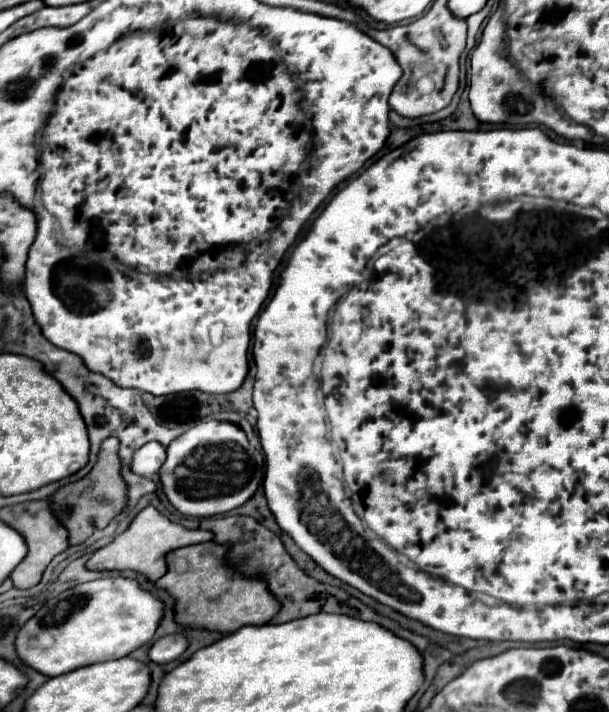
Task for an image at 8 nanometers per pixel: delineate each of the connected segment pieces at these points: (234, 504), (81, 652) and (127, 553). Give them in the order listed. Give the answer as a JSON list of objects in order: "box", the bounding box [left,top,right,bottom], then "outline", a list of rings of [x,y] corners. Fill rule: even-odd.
[{"box":[130,420,264,518],"outline":[[[208,420],[192,426],[168,448],[160,442],[144,444],[134,452],[130,470],[146,478],[160,470],[160,484],[168,502],[184,516],[206,518],[230,512],[252,498],[264,480],[264,454],[250,446],[244,430],[236,424]]]},{"box":[14,578,164,678],"outline":[[[102,578],[78,584],[48,600],[18,632],[14,646],[20,660],[52,678],[96,662],[128,656],[152,640],[164,604],[130,578]]]},{"box":[86,506,212,582],"outline":[[[146,506],[144,510],[136,514],[136,518],[130,522],[130,526],[122,534],[118,534],[110,544],[106,544],[104,548],[92,554],[92,558],[86,562],[86,568],[88,570],[118,570],[118,572],[134,570],[144,574],[150,582],[156,582],[166,572],[166,560],[164,560],[166,552],[182,548],[182,546],[190,546],[190,544],[208,542],[208,540],[212,540],[212,532],[188,530],[180,524],[170,522],[154,506]]]}]

